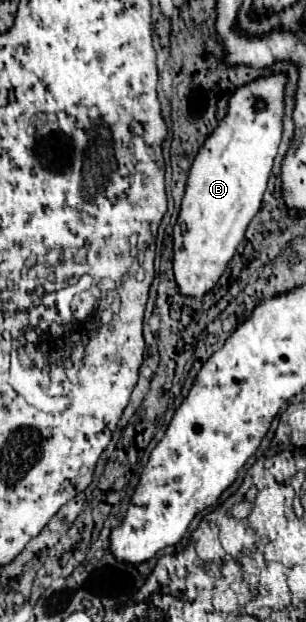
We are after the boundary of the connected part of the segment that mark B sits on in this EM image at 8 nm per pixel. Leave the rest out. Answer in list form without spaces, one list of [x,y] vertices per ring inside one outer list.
[[[271,72],[267,76],[259,76],[243,86],[239,86],[229,96],[227,114],[219,120],[217,128],[207,136],[203,146],[199,148],[193,166],[189,170],[185,196],[181,202],[181,212],[173,232],[173,272],[177,286],[187,296],[203,296],[211,290],[221,274],[227,268],[227,262],[233,258],[237,246],[241,244],[245,230],[253,216],[259,212],[263,194],[267,190],[267,182],[271,176],[273,158],[277,156],[277,148],[283,136],[283,108],[285,108],[285,86],[287,86],[287,72]]]

